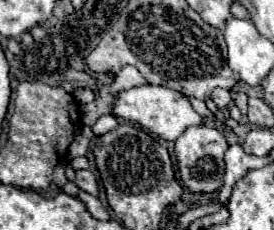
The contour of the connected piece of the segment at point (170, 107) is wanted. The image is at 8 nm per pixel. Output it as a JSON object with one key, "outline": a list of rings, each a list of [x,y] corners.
{"outline":[[[141,85],[141,87],[121,91],[117,95],[113,113],[125,121],[133,121],[145,127],[147,131],[163,137],[165,141],[175,141],[187,127],[205,123],[203,117],[191,107],[191,101],[183,93],[167,89],[167,87],[159,87],[159,85]]]}

